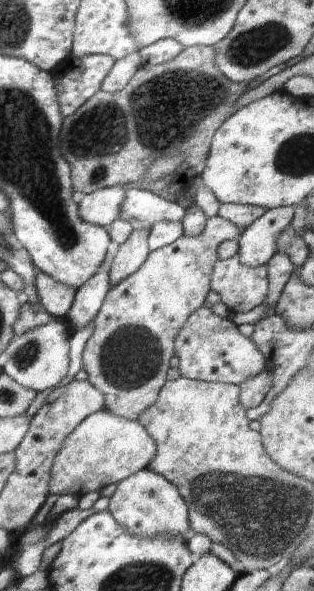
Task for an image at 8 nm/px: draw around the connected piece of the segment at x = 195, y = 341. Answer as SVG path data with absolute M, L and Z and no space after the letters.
M201 306L194 314L191 314L183 327L179 330L174 341L174 353L179 356L180 375L192 380L203 380L206 382L219 382L222 384L241 383L249 378L258 376L269 365L266 357L259 351L259 348L248 337L245 337L228 317L222 318L215 315L207 306Z

